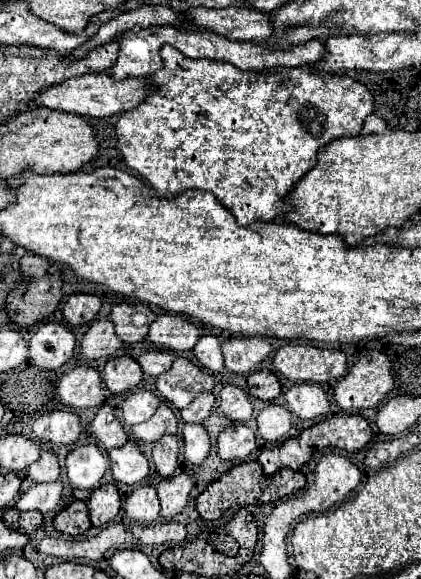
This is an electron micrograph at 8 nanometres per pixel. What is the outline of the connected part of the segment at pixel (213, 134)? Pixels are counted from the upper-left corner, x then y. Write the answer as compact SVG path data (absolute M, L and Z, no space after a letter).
M164 45L160 53L164 67L150 77L156 89L142 105L122 113L116 121L114 131L124 161L130 169L138 171L160 197L176 197L190 189L214 193L240 225L278 221L292 211L286 197L318 163L318 149L338 137L360 135L364 119L374 109L370 91L346 75L314 75L308 67L242 73L230 63L188 59L170 45Z

